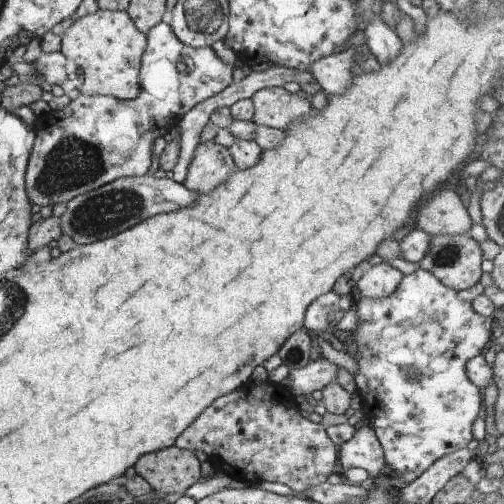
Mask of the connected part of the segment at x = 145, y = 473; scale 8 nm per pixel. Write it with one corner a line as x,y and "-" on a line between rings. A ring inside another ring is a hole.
174,444
143,454
136,461
135,470
150,483
154,492
182,494
201,480
200,464
192,451
178,448

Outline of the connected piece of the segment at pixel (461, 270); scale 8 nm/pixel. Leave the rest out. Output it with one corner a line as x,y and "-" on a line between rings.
469,231
455,235
438,233
437,235
430,235
427,251
419,260
419,266
429,270
445,285
456,290
462,290
479,282
483,273
482,261
480,243
470,235

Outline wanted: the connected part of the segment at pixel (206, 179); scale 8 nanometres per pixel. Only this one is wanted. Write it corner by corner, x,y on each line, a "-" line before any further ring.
200,141
194,149
183,185
200,195
220,186
238,168
229,148
216,141

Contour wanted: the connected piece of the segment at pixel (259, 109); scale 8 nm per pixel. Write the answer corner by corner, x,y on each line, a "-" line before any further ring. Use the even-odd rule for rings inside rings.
266,87
260,89
251,98
255,106
253,122
268,128
282,129
286,132
293,121
304,120
314,114
314,108
306,99
300,98
296,93
286,91
284,87

